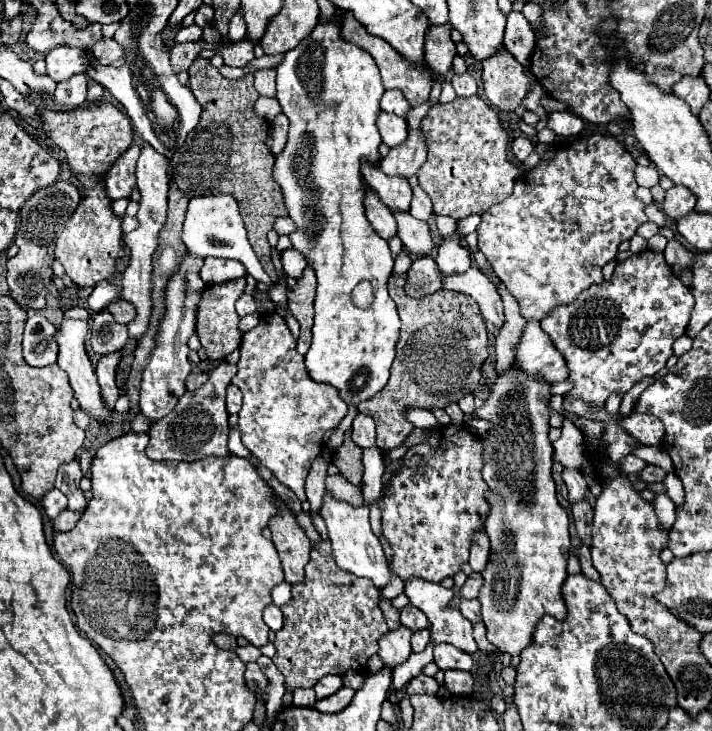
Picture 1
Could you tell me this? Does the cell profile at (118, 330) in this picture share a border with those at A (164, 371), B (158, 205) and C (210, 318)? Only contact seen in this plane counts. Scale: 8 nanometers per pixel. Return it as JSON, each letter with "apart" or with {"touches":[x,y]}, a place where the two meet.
{"A":"apart","B":{"touches":[128,332]},"C":"apart"}

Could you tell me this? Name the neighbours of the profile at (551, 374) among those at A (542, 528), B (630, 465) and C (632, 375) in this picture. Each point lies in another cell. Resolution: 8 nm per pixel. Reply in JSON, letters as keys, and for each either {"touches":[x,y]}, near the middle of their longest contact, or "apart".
{"A":{"touches":[530,375]},"B":"apart","C":{"touches":[555,348]}}

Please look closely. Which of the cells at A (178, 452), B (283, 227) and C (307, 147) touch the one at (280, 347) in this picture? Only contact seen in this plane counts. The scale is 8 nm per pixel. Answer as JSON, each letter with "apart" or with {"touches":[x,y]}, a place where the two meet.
{"A":{"touches":[234,374]},"B":"apart","C":{"touches":[324,382]}}

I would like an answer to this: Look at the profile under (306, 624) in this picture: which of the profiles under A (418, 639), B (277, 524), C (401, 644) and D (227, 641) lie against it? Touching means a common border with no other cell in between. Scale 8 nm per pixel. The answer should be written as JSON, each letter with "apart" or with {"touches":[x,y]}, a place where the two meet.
{"A":"apart","B":{"touches":[305,567]},"C":{"touches":[379,639]},"D":"apart"}

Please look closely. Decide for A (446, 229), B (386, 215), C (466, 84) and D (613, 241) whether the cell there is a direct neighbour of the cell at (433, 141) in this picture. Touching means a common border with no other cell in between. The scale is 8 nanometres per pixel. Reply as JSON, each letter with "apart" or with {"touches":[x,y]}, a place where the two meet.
{"A":{"touches":[447,215]},"B":"apart","C":{"touches":[467,96]},"D":{"touches":[503,199]}}

